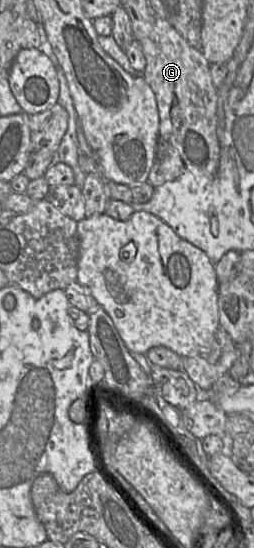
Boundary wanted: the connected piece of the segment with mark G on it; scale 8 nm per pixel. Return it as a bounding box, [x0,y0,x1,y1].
[139,16,220,187]

